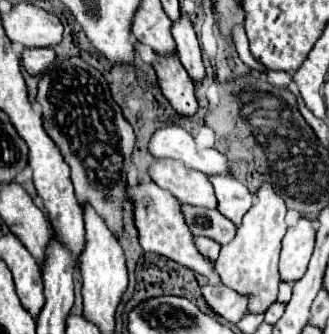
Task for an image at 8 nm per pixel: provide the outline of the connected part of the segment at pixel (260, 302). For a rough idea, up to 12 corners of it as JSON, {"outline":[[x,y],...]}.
{"outline":[[270,184],[222,246],[216,272],[248,298],[276,302],[286,204]]}

